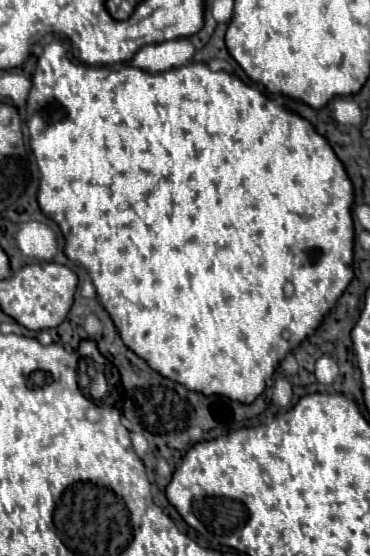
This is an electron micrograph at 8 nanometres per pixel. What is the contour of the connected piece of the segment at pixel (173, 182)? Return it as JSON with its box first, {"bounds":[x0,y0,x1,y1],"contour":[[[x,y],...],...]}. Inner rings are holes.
{"bounds":[25,38,353,404],"contour":[[[55,38],[43,46],[31,82],[25,122],[29,128],[29,144],[41,172],[37,192],[39,208],[45,216],[53,218],[65,234],[65,256],[87,268],[99,302],[113,318],[125,346],[145,360],[151,370],[191,392],[201,392],[205,396],[217,394],[241,404],[251,404],[265,390],[265,356],[267,378],[271,378],[277,364],[301,344],[303,324],[321,324],[323,316],[353,280],[353,186],[327,140],[319,136],[307,120],[287,112],[279,102],[255,90],[255,86],[247,86],[237,76],[225,72],[211,72],[207,64],[201,62],[161,74],[149,74],[127,64],[121,68],[85,66],[71,62],[63,42]],[[287,282],[293,284],[293,296],[289,298],[283,296]]]}

